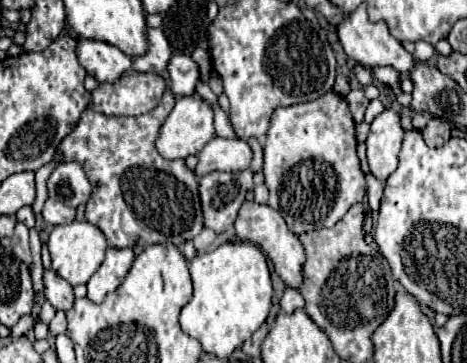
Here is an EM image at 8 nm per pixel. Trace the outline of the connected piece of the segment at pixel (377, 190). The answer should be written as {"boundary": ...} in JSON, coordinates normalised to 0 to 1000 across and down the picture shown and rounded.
{"boundary":[[[794,477],[782,482],[782,499],[786,499],[790,570],[794,570],[794,581],[803,581],[803,576],[812,576],[812,554],[816,554],[816,537],[820,537],[820,504],[812,504]]]}

